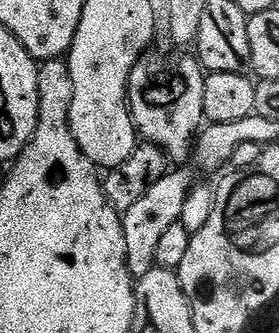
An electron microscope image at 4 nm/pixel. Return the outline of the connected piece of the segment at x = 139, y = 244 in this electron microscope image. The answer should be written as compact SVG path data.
M179 168L166 171L166 174L142 198L139 198L131 209L122 213L124 242L127 243L128 270L134 279L141 279L144 274L156 267L155 249L163 238L163 233L177 224L182 216L183 206L195 188L197 179L191 168Z

